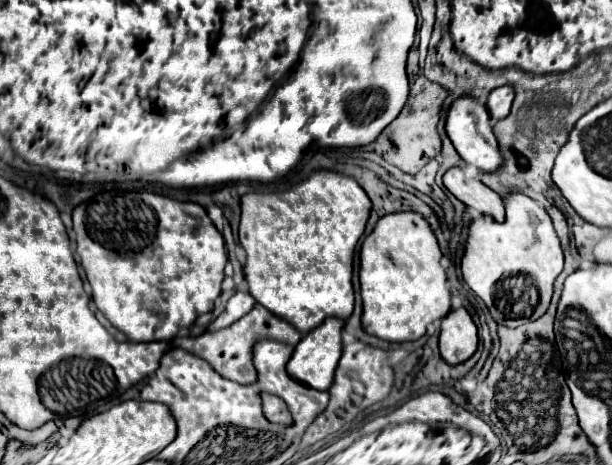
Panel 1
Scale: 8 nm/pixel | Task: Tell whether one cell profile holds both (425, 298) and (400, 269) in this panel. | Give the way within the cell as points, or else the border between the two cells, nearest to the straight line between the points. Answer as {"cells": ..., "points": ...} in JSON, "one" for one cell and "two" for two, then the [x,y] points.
{"cells":"one","points":[[414,289]]}

